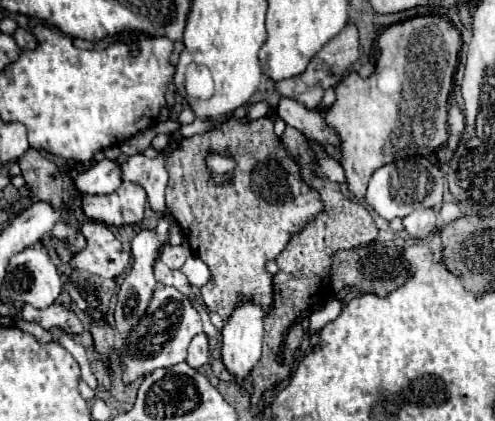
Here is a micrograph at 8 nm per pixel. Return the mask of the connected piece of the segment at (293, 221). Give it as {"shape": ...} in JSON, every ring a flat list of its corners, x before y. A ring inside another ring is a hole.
{"shape":[[265,116,265,118,249,120,249,122,233,118,217,126,215,130,181,140,179,148,173,150,167,158,167,172,169,172,169,184,165,190,167,210,173,214,173,218,181,226,183,236,189,236,193,254,199,256,211,270,209,282,201,288,201,296,207,308,221,314,223,320,229,318,233,308,243,298,253,298,255,302,271,310,273,276,265,270,265,264,275,260,285,250,291,236,301,232,305,224,309,224,323,212,319,192,301,178,297,160,287,154,285,144,273,132,273,118],[209,152,229,152,237,160,235,176,229,186,215,186,209,182,209,174,205,168,205,156]]}

